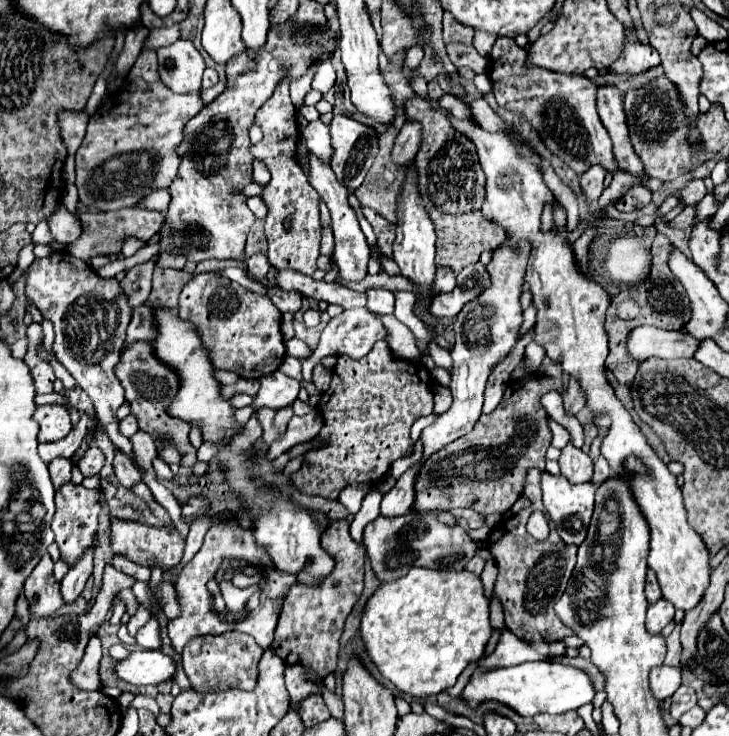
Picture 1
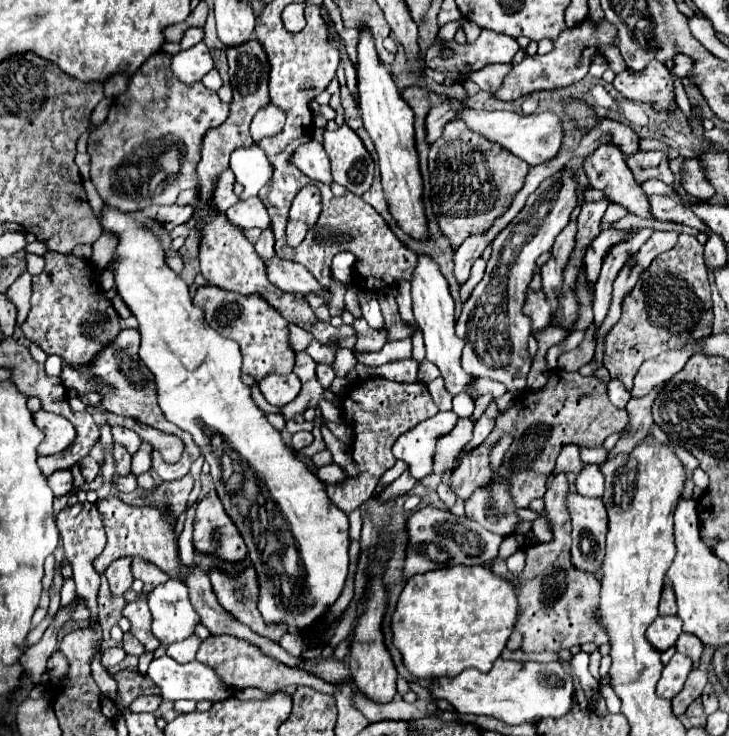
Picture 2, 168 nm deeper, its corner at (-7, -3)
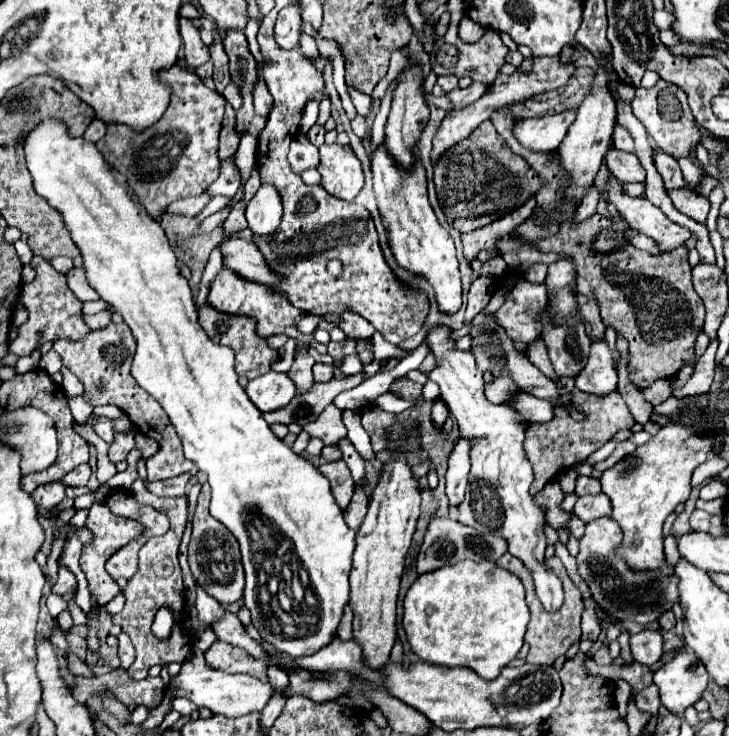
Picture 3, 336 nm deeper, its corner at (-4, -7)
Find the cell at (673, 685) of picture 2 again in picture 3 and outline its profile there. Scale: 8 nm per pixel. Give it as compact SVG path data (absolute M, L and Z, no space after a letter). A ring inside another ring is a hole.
M683 651L671 663L659 667L653 681L661 691L661 703L671 713L683 717L685 709L703 697L709 685L709 673L693 651Z

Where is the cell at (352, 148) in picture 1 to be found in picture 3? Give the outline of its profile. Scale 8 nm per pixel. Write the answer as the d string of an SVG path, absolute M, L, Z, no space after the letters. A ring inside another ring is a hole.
M321 145L319 147L319 175L323 189L343 201L353 201L355 195L363 189L363 171L361 163L349 147Z

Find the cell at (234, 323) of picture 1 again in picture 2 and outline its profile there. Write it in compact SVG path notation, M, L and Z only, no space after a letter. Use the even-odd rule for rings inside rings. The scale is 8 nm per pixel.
M202 285L198 287L194 299L192 299L206 315L206 323L220 333L222 337L234 339L240 345L242 351L242 373L252 375L256 381L262 381L264 377L276 373L276 375L288 375L292 373L294 365L294 349L288 343L288 321L272 307L264 297L252 293L252 295L240 295L226 289L220 289L216 285Z

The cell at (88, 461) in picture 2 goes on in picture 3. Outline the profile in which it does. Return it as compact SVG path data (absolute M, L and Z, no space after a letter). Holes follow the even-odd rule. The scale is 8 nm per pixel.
M83 463L83 465L75 467L73 471L69 471L69 473L61 479L61 483L63 483L63 485L69 485L69 487L83 487L83 485L87 485L89 475L91 475L91 467L89 467L87 463Z

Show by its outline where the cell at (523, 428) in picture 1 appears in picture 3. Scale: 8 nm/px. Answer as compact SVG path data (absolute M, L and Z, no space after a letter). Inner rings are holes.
M573 389L573 405L585 413L585 421L573 421L565 409L555 409L555 419L545 425L529 425L525 433L525 453L533 465L535 481L533 481L533 495L543 489L553 477L565 473L575 461L587 459L593 451L603 447L611 437L635 425L631 411L627 409L625 401L619 393L611 393L609 397L589 397L589 393L581 393Z

